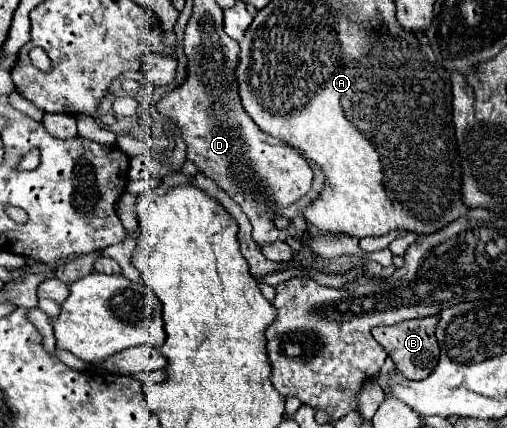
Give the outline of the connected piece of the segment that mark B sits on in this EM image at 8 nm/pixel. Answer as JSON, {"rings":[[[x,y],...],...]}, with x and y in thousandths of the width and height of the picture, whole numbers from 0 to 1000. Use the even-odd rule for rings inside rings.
{"rings":[[[836,741],[836,745],[809,745],[809,750],[793,750],[793,755],[777,755],[769,764],[738,764],[734,769],[734,787],[757,811],[761,829],[777,843],[781,862],[805,881],[805,886],[836,886],[840,876],[848,876],[860,853],[864,853],[864,801],[856,787],[856,769],[860,769],[864,745],[860,741]]]}

